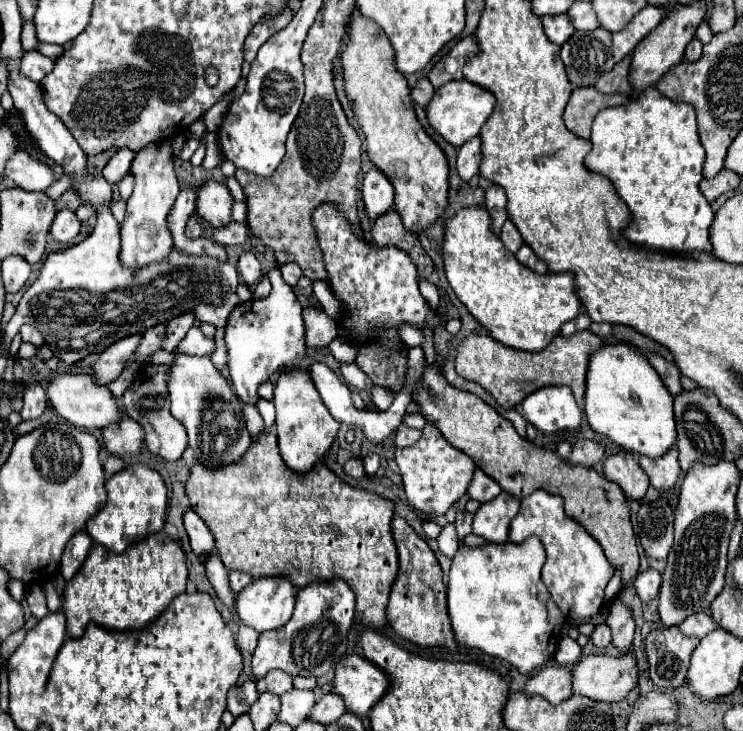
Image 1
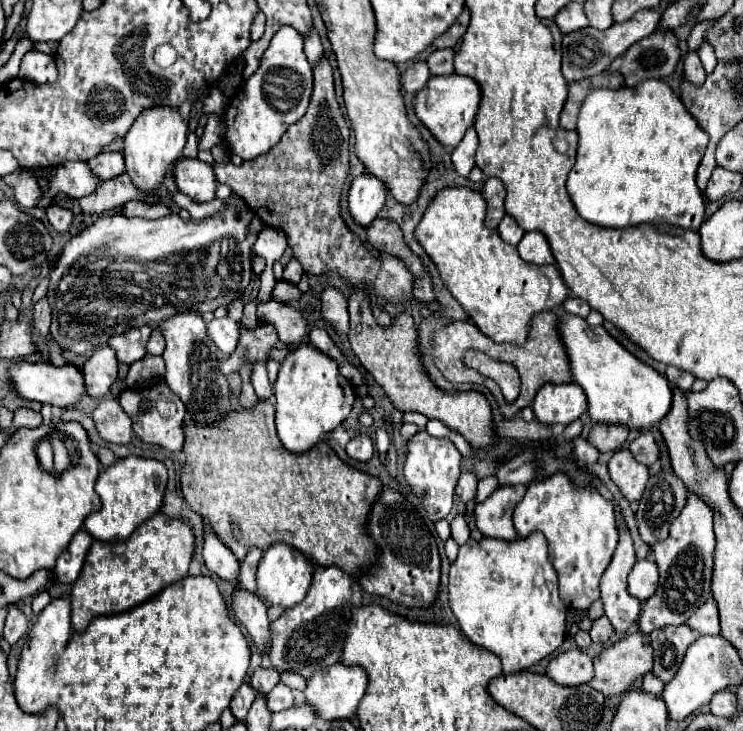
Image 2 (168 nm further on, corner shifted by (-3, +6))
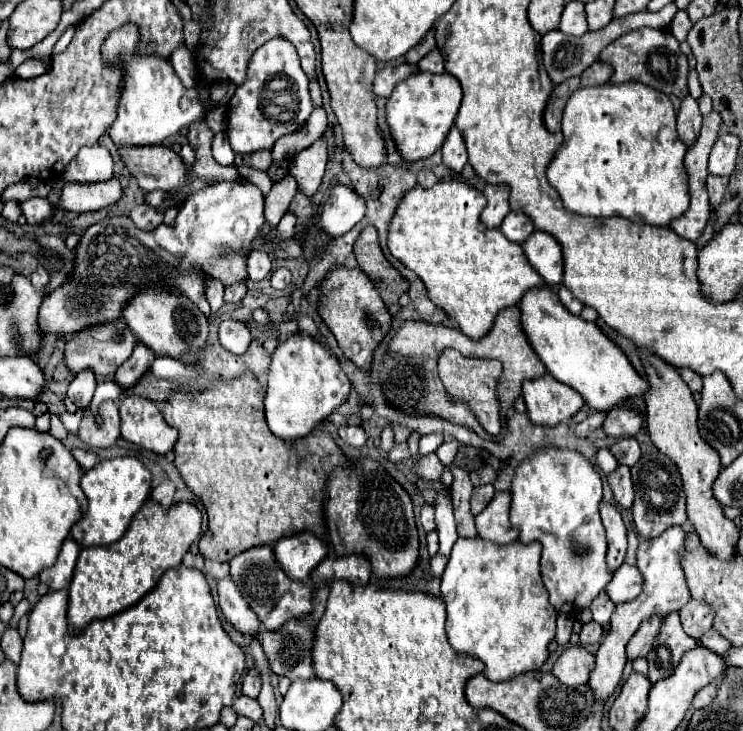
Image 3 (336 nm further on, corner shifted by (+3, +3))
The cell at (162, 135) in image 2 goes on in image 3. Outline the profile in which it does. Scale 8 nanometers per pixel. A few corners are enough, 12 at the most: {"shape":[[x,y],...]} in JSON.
{"shape":[[135,23],[107,33],[123,69],[117,147],[161,145],[203,117],[169,59],[145,55]]}

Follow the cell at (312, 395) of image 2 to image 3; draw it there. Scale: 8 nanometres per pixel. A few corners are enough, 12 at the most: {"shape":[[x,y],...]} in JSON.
{"shape":[[311,335],[271,357],[269,429],[305,437],[351,383]]}

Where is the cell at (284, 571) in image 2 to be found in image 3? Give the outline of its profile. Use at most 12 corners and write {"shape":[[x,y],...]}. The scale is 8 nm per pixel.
{"shape":[[309,531],[279,539],[277,561],[305,581],[329,545]]}

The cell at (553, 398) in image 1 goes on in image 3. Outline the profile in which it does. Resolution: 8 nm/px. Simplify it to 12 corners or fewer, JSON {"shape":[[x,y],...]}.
{"shape":[[549,373],[523,383],[527,417],[557,425],[585,401]]}

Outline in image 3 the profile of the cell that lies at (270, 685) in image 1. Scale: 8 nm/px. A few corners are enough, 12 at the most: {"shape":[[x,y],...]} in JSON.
{"shape":[[251,667],[241,683],[247,697],[257,699],[261,673]]}

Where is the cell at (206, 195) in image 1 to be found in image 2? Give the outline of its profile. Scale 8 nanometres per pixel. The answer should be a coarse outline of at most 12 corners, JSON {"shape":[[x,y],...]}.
{"shape":[[197,158],[175,162],[179,192],[211,202],[217,178],[211,164]]}

